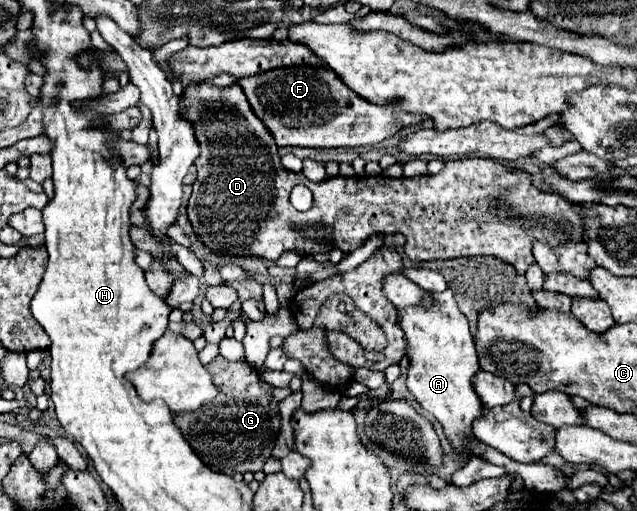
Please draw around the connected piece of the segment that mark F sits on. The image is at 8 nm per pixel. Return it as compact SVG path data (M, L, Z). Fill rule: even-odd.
M286 66L286 68L274 68L268 72L260 72L248 78L240 78L238 84L242 86L250 108L256 112L260 120L264 120L266 130L274 136L276 146L308 146L308 148L338 148L338 146L372 146L378 142L384 142L392 138L396 132L412 126L420 126L430 116L424 112L402 112L394 108L380 108L376 104L368 104L368 100L356 96L348 86L342 84L342 80L326 66Z

